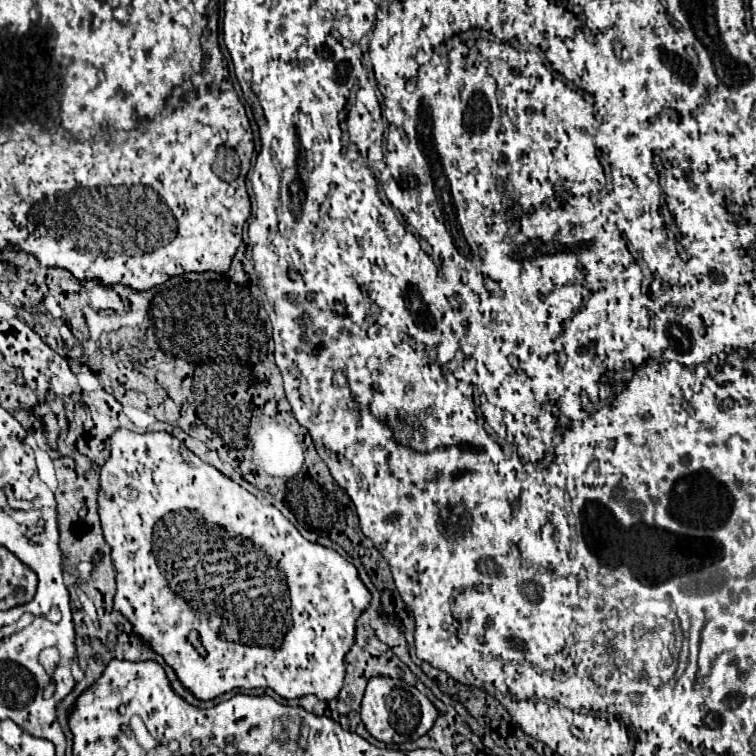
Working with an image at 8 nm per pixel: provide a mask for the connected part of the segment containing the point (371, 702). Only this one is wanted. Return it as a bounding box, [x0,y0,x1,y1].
[361,678,437,744]

